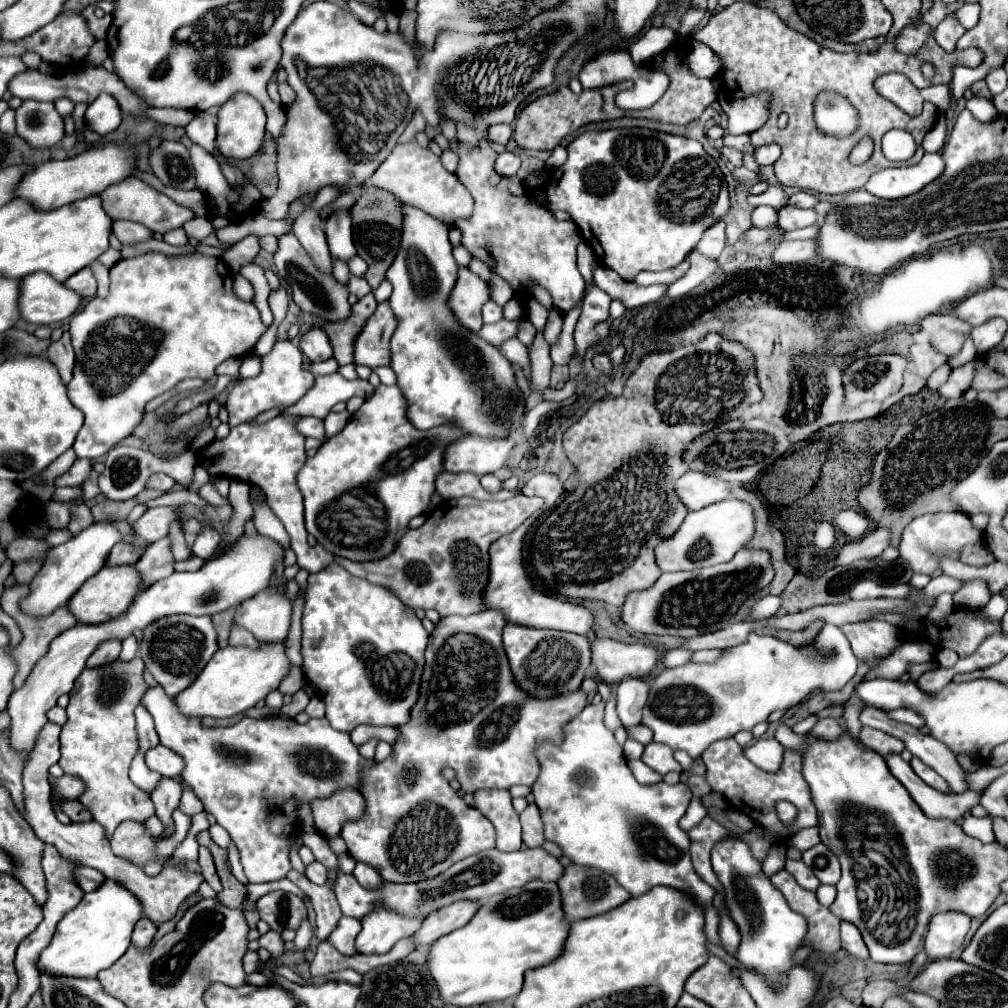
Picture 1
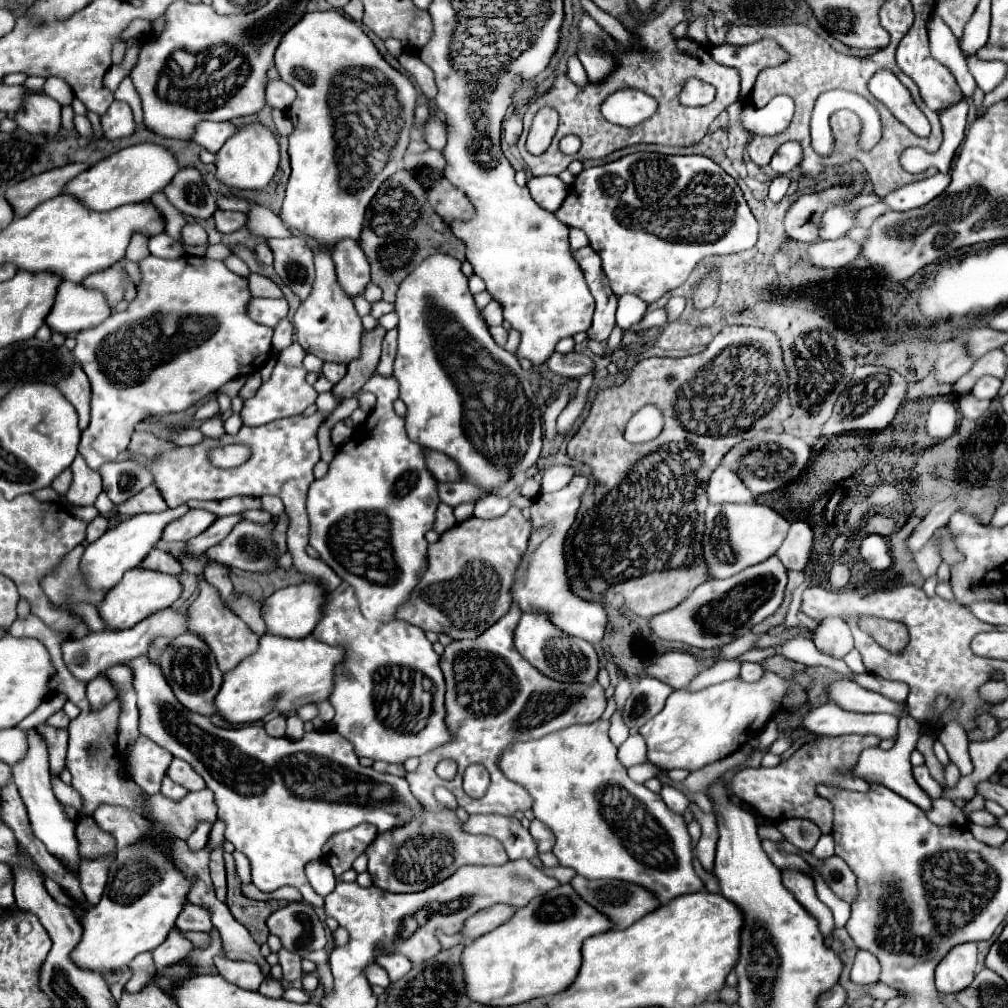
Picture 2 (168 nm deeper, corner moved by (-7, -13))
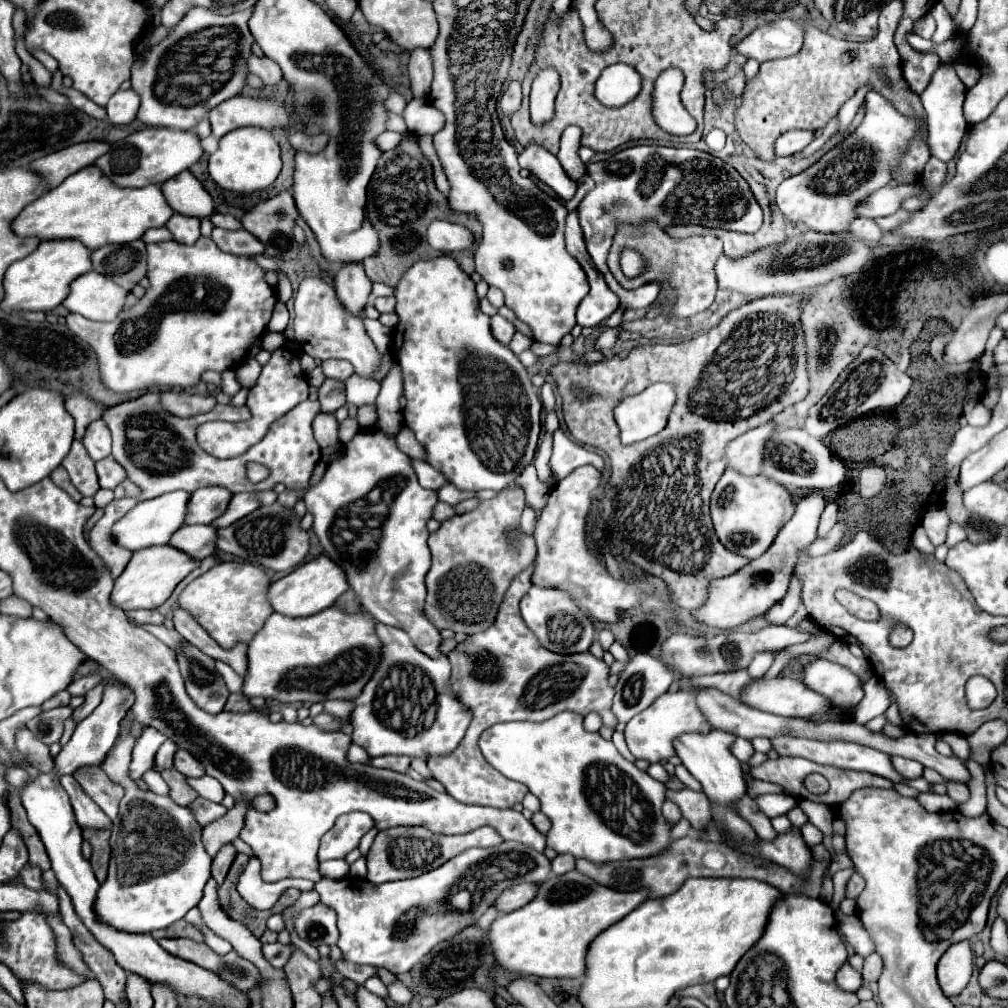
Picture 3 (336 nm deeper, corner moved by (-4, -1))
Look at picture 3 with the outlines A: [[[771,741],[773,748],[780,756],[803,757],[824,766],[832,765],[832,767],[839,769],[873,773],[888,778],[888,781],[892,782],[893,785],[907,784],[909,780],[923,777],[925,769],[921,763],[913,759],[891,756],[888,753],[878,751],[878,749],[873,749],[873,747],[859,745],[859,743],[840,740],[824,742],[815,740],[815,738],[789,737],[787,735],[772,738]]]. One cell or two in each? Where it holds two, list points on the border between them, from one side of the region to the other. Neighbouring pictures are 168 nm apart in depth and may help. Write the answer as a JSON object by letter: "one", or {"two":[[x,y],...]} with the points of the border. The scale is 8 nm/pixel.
{"A":{"two":[[891,756],[892,767],[908,780]]}}

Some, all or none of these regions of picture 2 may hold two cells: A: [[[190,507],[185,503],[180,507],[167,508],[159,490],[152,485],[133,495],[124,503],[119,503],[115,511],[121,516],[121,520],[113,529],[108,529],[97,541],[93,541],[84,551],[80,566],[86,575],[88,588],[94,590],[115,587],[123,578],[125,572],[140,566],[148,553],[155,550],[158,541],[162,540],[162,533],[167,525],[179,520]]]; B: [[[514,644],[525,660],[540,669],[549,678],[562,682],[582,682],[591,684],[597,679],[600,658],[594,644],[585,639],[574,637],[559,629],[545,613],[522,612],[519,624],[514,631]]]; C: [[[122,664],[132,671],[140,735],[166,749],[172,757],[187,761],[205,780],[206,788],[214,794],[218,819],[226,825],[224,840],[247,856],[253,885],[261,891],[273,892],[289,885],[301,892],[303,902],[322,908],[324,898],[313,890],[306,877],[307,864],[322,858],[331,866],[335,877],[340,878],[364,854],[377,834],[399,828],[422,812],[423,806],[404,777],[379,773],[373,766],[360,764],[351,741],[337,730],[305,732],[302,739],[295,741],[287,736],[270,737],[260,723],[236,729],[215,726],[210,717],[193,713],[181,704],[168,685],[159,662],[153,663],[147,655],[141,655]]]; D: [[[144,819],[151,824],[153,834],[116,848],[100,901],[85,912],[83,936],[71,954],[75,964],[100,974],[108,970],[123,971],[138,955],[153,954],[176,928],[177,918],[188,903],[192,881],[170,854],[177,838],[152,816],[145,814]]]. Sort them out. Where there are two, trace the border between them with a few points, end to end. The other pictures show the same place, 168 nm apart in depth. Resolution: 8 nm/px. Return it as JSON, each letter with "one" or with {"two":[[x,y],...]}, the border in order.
{"A":{"two":[[166,508],[160,511],[146,511],[121,517]]},"B":"one","C":{"two":[[377,833],[376,828],[367,822],[346,828],[337,832],[322,846],[322,857]]},"D":"one"}

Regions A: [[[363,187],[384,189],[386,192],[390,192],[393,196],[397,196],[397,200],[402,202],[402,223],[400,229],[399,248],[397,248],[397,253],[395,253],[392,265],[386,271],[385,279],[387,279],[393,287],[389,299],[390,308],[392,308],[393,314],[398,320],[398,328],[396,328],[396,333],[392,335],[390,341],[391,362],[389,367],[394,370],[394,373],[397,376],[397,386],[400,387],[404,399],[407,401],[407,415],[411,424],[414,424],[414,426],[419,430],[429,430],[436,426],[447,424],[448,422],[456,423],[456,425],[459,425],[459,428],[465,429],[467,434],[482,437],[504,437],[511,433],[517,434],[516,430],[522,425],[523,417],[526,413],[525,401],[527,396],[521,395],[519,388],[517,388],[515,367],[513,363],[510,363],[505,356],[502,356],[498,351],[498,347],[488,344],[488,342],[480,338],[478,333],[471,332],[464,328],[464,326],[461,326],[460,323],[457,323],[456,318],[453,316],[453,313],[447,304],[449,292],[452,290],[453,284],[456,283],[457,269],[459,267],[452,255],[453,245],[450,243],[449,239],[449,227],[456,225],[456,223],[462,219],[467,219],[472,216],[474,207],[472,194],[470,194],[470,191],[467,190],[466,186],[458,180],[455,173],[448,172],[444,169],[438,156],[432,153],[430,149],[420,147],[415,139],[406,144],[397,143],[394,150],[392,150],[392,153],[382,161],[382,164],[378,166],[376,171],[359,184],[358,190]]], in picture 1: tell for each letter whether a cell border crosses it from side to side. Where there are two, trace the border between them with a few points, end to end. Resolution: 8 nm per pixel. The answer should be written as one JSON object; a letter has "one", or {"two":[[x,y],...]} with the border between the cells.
{"A":{"two":[[402,203],[409,203],[423,209],[428,214],[434,215],[448,227]]}}

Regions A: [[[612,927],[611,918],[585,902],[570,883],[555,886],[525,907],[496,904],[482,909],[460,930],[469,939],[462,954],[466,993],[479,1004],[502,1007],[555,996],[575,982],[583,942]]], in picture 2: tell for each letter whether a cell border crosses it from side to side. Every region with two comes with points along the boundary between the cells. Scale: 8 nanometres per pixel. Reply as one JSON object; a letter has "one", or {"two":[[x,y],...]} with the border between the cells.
{"A":{"two":[[518,908],[502,924],[469,941]]}}

